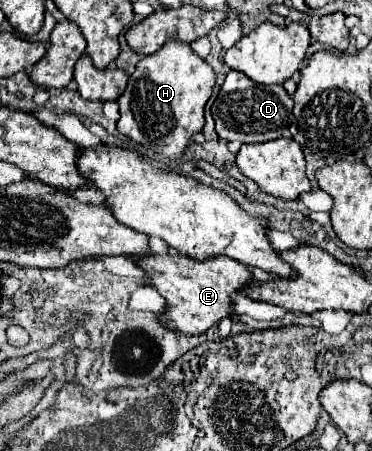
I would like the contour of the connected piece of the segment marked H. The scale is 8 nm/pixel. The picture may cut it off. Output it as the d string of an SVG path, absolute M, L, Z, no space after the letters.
M170 41L156 53L140 59L128 79L126 91L118 97L118 131L132 141L168 157L180 159L194 133L204 127L204 105L214 89L214 71L190 45Z

